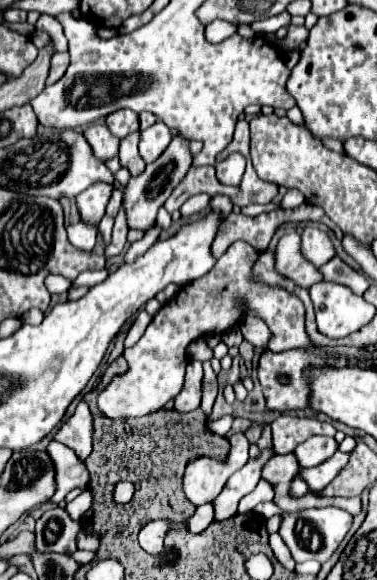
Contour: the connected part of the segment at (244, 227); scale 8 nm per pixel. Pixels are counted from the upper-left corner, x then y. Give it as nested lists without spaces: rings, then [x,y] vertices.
[[[304,202],[302,206],[298,206],[298,208],[294,208],[294,210],[272,210],[272,212],[268,212],[268,214],[260,214],[260,216],[256,216],[256,218],[248,218],[248,216],[244,216],[244,214],[230,214],[230,216],[226,216],[226,218],[222,220],[220,228],[218,228],[218,234],[216,234],[214,242],[212,242],[212,246],[210,246],[210,252],[214,254],[214,258],[220,258],[220,256],[226,252],[226,248],[228,248],[232,242],[236,242],[236,240],[244,240],[244,242],[248,242],[252,248],[256,248],[258,252],[264,252],[264,250],[268,248],[268,242],[272,240],[276,228],[278,228],[280,224],[284,224],[284,222],[304,222],[304,220],[322,222],[322,224],[326,224],[326,226],[340,238],[338,228],[336,228],[334,222],[322,212],[322,208]]]

